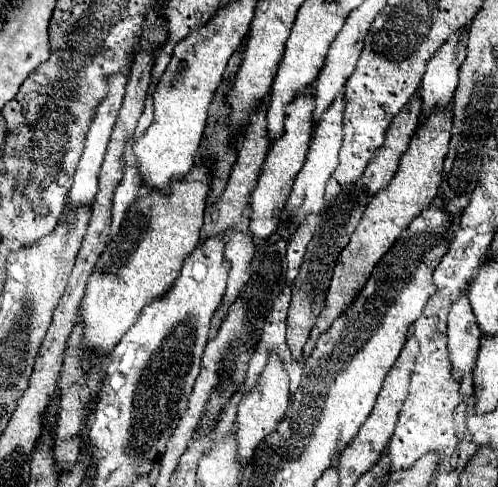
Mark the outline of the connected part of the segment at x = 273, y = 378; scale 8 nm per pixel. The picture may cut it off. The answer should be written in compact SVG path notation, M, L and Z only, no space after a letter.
M269 354L269 360L257 378L257 384L245 392L243 400L239 402L239 412L237 412L237 440L239 440L239 462L249 460L253 456L253 450L261 444L261 440L271 434L281 418L285 416L289 406L289 376L283 368L283 360L277 354Z

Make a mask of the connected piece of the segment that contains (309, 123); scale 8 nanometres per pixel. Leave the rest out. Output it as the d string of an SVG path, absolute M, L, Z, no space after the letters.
M315 84L309 86L309 94L305 94L305 98L297 98L297 102L289 104L289 110L285 112L285 134L281 134L281 138L277 138L277 142L271 144L267 158L261 166L259 182L251 194L253 212L251 212L249 228L253 230L255 244L265 242L265 238L269 238L279 228L281 210L289 198L289 190L295 182L295 176L305 162L313 136L313 94L315 94Z

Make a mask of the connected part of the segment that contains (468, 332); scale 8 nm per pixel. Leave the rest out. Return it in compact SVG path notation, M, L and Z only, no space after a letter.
M461 292L459 298L451 304L447 328L449 328L449 354L453 362L453 376L463 378L475 366L481 340L481 330L477 330L477 318L469 306L467 292Z

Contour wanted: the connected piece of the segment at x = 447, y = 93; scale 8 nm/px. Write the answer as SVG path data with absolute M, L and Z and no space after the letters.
M467 28L461 34L453 34L439 50L429 58L427 72L423 76L419 94L423 100L421 120L433 110L451 106L453 92L457 88L457 72L467 54Z

